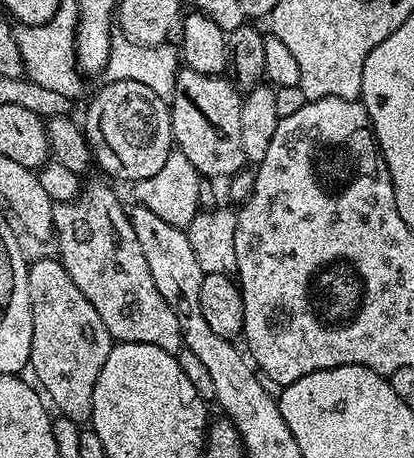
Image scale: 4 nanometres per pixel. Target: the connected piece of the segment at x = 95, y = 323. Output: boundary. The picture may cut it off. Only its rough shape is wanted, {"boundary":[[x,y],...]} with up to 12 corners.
{"boundary":[[59,258],[28,266],[30,372],[92,419],[113,346]]}

